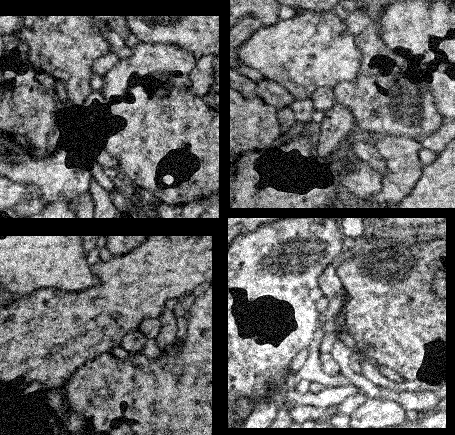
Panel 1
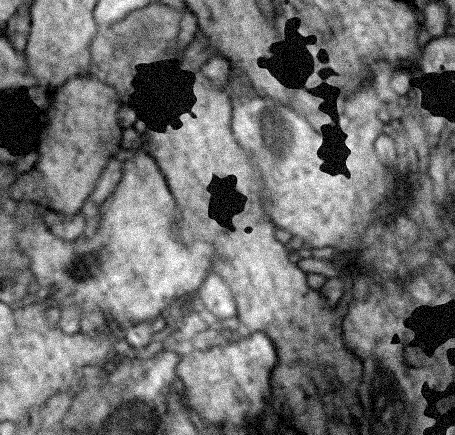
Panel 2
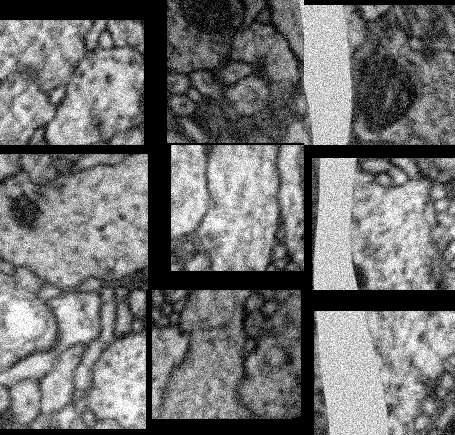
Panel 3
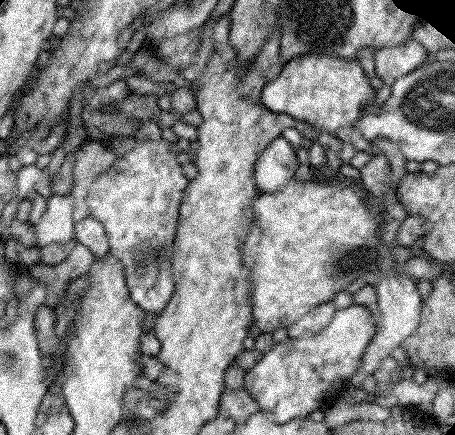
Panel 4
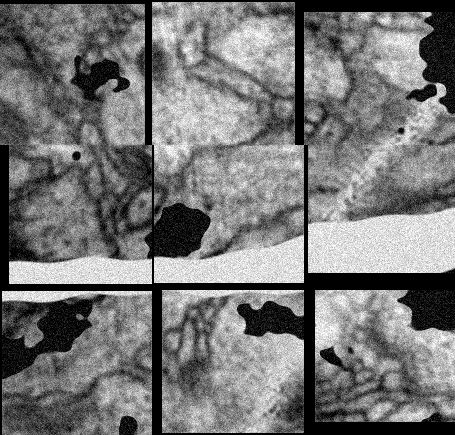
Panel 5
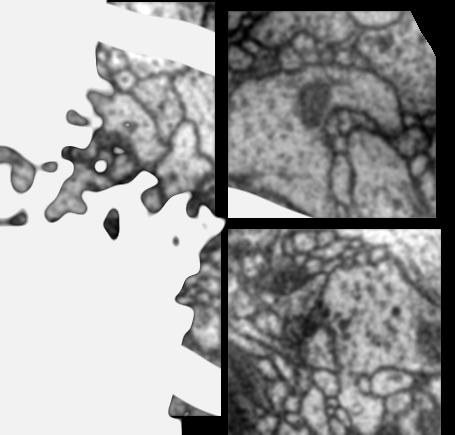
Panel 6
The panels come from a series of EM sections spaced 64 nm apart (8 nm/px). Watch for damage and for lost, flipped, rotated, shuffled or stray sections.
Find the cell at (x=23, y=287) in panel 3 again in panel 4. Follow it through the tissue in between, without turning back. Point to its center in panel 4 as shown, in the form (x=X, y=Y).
(x=387, y=231)

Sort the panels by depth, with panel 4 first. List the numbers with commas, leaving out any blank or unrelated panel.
4, 6, 2, 5, 1, 3

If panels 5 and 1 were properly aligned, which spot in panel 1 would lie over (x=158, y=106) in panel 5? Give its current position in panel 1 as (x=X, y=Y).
(x=167, y=131)

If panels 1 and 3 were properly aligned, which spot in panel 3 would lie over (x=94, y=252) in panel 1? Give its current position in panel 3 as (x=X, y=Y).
(x=168, y=314)

